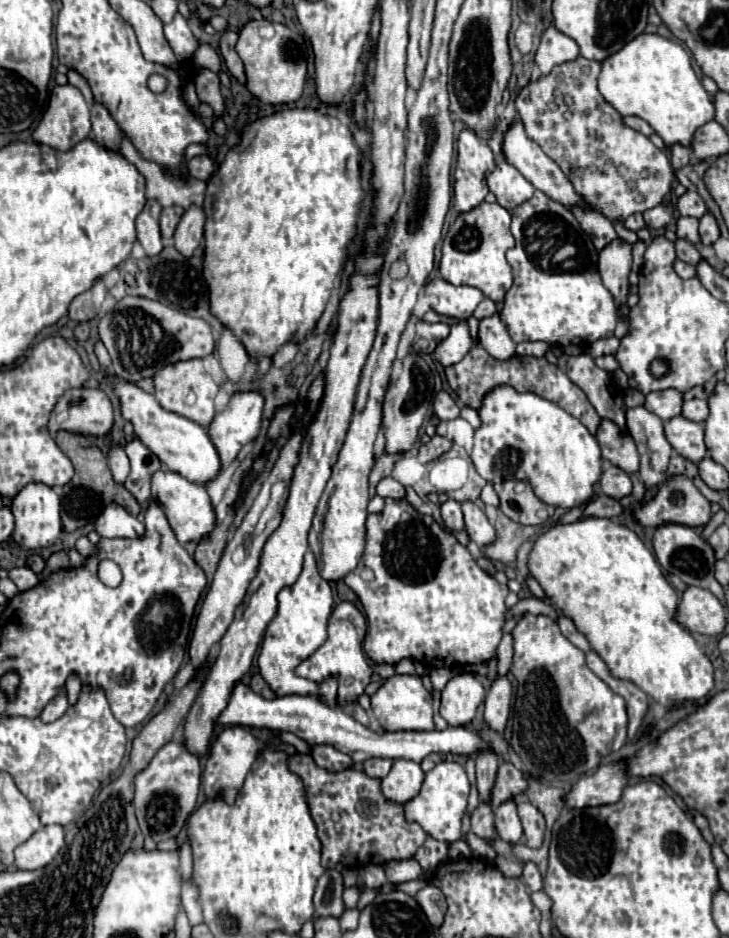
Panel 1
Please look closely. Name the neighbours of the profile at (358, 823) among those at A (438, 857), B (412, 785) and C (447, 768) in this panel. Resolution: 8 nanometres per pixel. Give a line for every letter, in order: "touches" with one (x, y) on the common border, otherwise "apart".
A: touches (420, 846)
B: touches (386, 798)
C: touches (413, 821)

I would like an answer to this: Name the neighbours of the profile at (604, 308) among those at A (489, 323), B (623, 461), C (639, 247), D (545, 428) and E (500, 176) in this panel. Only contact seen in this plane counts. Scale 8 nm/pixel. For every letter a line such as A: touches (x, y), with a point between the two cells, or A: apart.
A: touches (507, 328)
B: apart
C: apart
D: apart
E: touches (523, 201)

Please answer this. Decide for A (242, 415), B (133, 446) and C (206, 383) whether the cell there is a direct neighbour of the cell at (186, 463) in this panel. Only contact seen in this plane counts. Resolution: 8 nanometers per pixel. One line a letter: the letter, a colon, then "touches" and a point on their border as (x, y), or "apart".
A: touches (214, 447)
B: touches (149, 449)
C: touches (178, 413)

